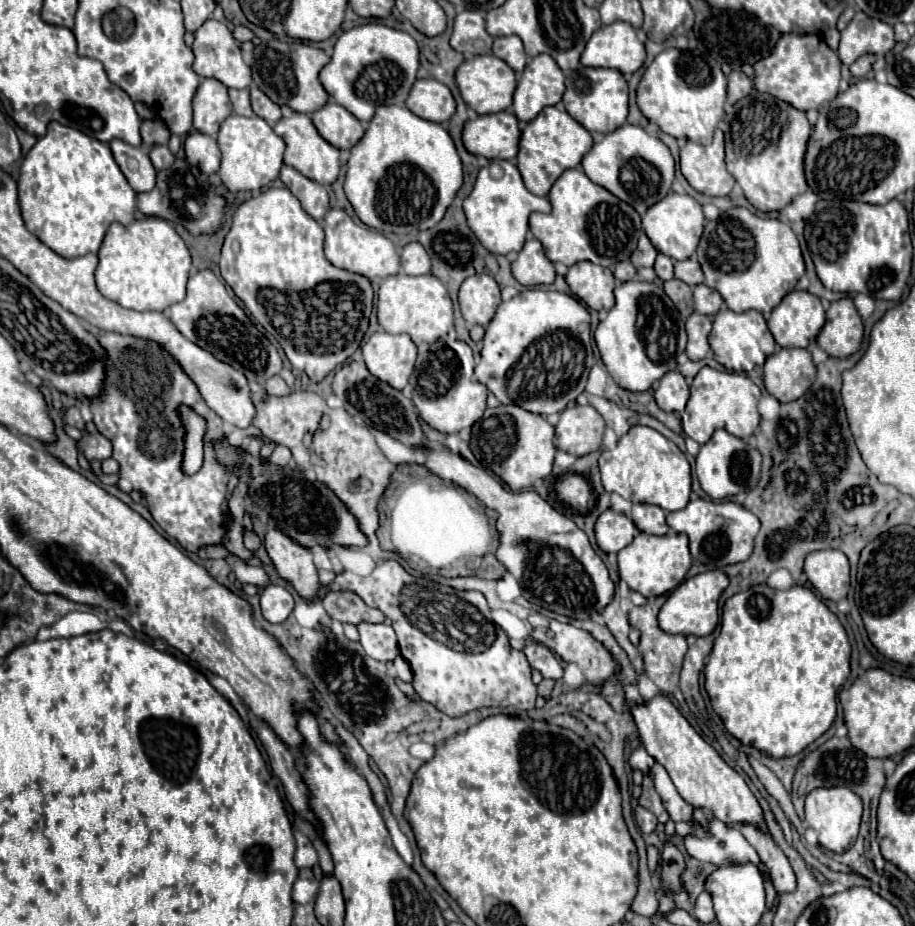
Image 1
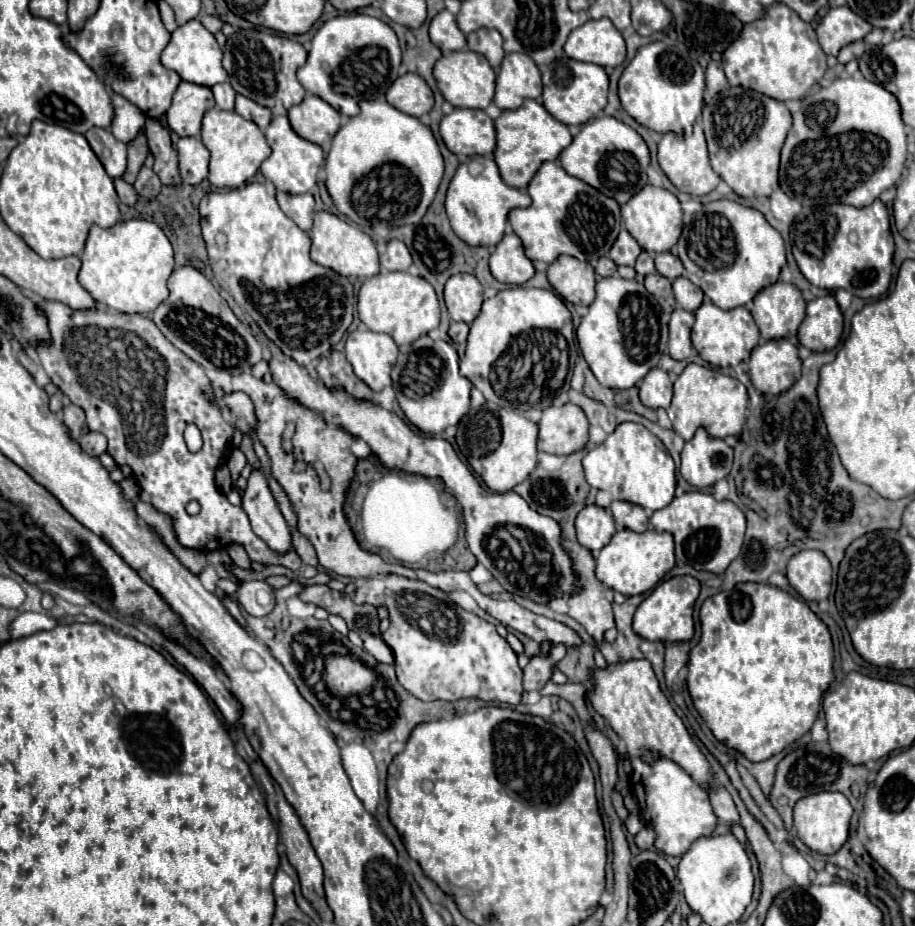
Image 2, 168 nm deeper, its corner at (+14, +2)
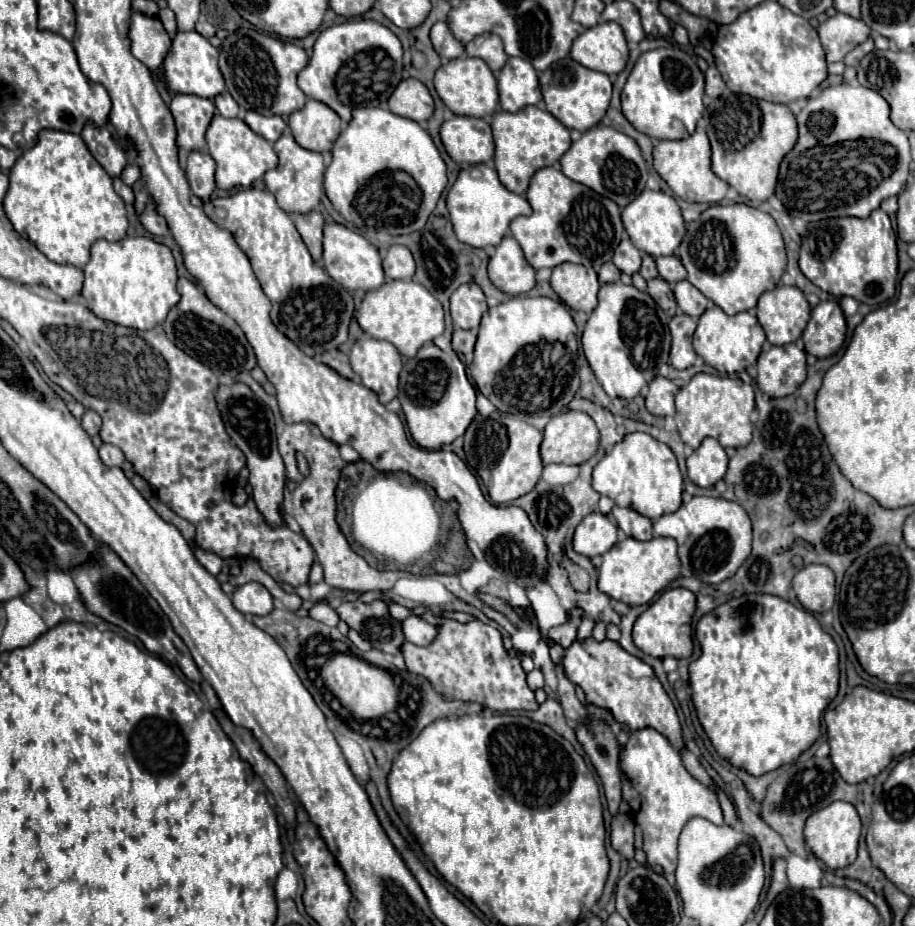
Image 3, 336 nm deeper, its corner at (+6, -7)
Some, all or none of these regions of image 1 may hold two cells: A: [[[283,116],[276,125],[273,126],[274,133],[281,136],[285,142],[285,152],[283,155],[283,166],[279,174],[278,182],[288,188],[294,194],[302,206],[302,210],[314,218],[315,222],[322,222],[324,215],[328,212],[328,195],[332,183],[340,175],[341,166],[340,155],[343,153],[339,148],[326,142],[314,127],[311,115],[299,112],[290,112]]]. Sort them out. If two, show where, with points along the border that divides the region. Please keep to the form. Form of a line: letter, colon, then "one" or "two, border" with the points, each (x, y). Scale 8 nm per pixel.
A: two, border (283, 165), (287, 164), (293, 167), (303, 175), (328, 188)

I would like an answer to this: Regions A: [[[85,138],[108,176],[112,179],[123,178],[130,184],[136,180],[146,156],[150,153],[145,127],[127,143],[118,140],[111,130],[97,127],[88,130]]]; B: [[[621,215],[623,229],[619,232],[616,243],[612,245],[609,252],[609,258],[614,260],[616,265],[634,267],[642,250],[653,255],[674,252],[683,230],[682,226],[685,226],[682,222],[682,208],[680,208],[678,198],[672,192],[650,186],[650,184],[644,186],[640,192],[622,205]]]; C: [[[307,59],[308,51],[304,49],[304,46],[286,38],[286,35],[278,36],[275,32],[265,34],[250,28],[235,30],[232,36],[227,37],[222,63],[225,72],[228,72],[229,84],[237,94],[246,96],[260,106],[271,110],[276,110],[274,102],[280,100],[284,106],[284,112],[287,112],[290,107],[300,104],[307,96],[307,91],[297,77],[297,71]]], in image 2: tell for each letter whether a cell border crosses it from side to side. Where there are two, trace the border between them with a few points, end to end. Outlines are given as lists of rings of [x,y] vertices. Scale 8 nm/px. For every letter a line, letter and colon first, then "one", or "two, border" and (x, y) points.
A: two, border (127, 143), (126, 169), (123, 177)
B: two, border (623, 227), (632, 238), (642, 249)
C: one

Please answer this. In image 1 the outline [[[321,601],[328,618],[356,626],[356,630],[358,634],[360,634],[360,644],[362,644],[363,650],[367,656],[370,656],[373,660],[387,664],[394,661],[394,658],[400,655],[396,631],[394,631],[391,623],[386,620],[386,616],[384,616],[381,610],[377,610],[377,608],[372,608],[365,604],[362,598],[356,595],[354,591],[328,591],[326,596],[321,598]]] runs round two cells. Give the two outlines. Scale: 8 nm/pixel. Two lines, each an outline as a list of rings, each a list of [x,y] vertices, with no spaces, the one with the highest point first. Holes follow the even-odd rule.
[[[328,591],[321,601],[328,618],[336,619],[341,623],[355,625],[360,622],[368,622],[376,624],[386,620],[386,616],[381,610],[365,604],[354,591]]]
[[[389,621],[376,624],[360,622],[355,626],[365,654],[373,660],[387,664],[400,655],[396,631]]]

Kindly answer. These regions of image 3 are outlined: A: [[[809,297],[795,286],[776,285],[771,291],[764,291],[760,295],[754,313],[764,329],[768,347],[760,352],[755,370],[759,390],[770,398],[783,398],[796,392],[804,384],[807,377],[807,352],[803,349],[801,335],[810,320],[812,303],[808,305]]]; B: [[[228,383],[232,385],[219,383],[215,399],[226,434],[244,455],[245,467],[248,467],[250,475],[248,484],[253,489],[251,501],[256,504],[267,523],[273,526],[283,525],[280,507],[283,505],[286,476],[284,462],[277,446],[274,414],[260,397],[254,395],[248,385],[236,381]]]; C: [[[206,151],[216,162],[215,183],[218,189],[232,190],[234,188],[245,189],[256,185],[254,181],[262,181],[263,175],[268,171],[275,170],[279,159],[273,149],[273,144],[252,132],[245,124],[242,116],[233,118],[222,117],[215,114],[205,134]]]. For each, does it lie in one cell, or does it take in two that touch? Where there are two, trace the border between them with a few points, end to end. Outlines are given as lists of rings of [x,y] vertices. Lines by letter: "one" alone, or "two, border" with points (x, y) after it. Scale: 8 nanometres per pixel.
A: two, border (797, 342), (782, 344), (768, 345)
B: one
C: one

